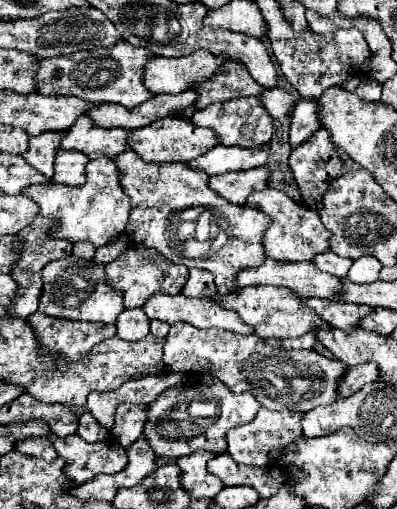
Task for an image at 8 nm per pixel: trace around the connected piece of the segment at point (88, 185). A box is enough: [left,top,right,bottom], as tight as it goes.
[24,158,130,248]

